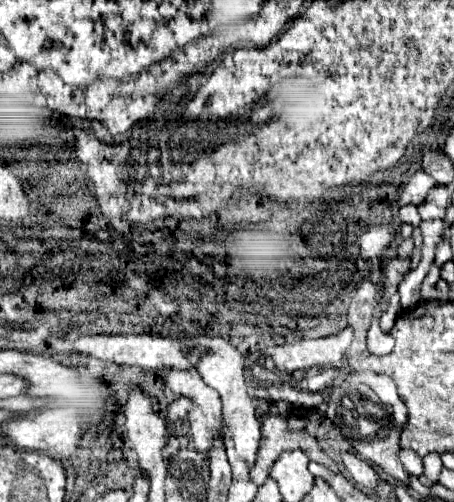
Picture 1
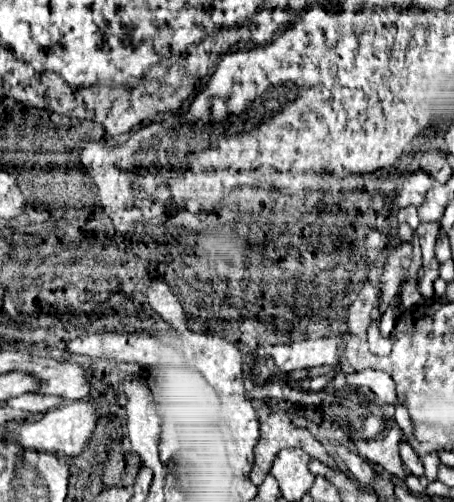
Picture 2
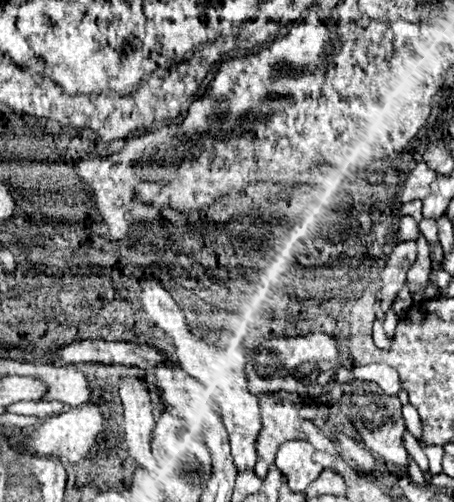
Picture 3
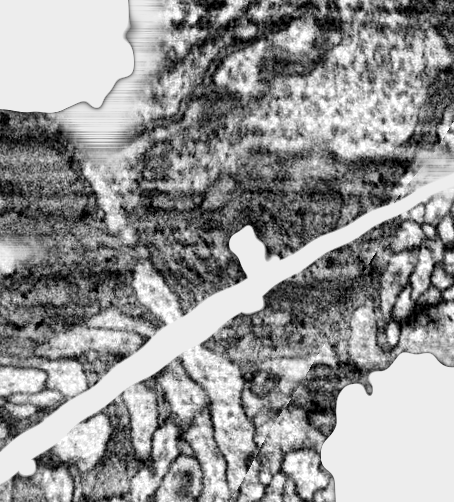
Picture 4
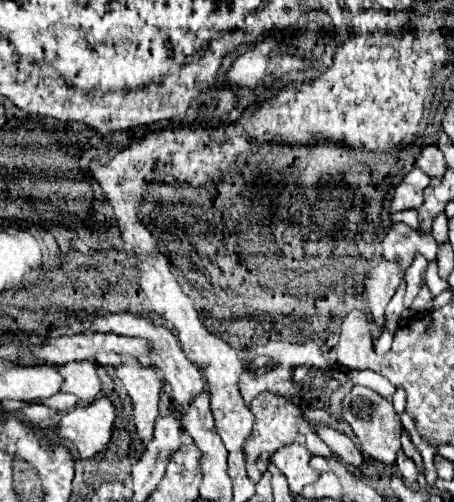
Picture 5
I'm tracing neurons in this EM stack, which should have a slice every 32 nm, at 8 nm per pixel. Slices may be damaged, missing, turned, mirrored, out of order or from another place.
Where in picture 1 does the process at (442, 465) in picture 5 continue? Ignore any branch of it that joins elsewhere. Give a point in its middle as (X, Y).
(452, 481)

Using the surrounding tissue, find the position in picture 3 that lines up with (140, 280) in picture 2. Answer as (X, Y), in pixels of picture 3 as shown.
(135, 286)

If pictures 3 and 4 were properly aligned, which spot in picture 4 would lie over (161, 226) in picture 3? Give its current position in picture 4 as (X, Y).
(156, 218)

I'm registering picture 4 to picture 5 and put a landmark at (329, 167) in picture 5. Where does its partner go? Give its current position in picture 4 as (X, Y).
(319, 165)

